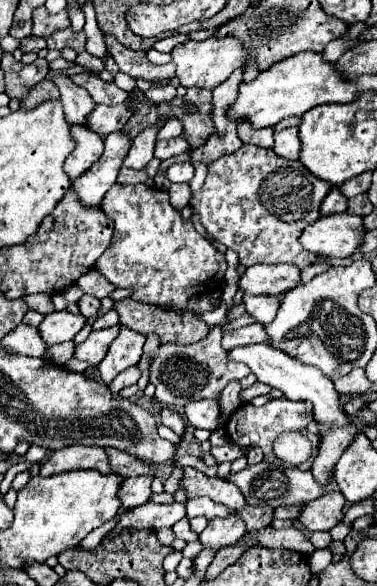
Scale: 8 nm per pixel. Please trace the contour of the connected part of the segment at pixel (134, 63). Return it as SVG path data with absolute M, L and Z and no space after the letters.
M104 34L106 40L106 48L112 54L114 62L118 64L120 72L132 76L132 78L142 78L142 80L162 80L162 78L174 78L176 76L176 66L174 64L164 64L164 66L156 66L150 64L146 58L146 52L138 50L128 50L122 44L118 44L118 40L112 34Z

